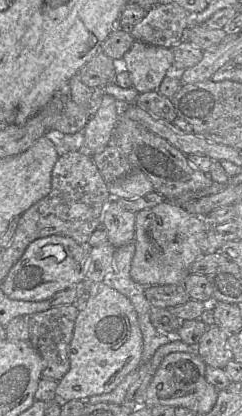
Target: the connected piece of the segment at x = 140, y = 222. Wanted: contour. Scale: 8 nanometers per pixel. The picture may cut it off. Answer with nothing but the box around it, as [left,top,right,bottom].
[131,201,208,287]

